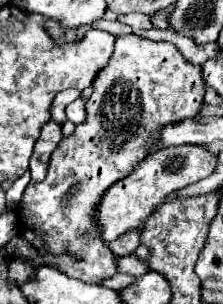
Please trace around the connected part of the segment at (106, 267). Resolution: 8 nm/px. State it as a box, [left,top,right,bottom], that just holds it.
[18,34,204,282]

